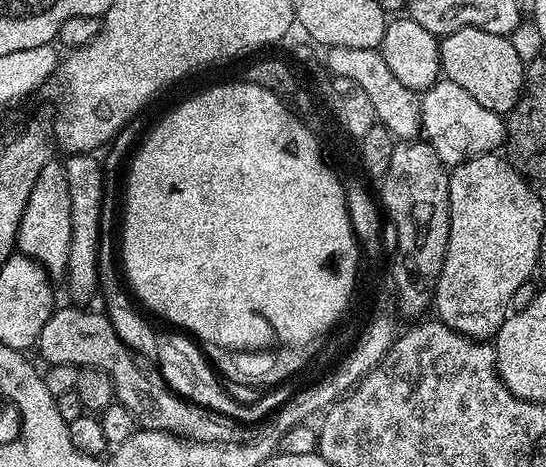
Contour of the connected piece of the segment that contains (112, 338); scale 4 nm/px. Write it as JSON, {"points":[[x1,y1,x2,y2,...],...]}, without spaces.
{"points":[[67,306,61,311,60,308,53,310,50,321,46,321,40,334,38,352,45,359,45,364,71,363,79,369,105,371,116,390,115,402,123,405,145,431,168,431,171,435,181,435,183,439,203,443,244,443,250,438,249,428,245,424,197,407,181,399,167,386,155,387,151,377,136,364,137,356,119,339,107,315,99,310]]}

